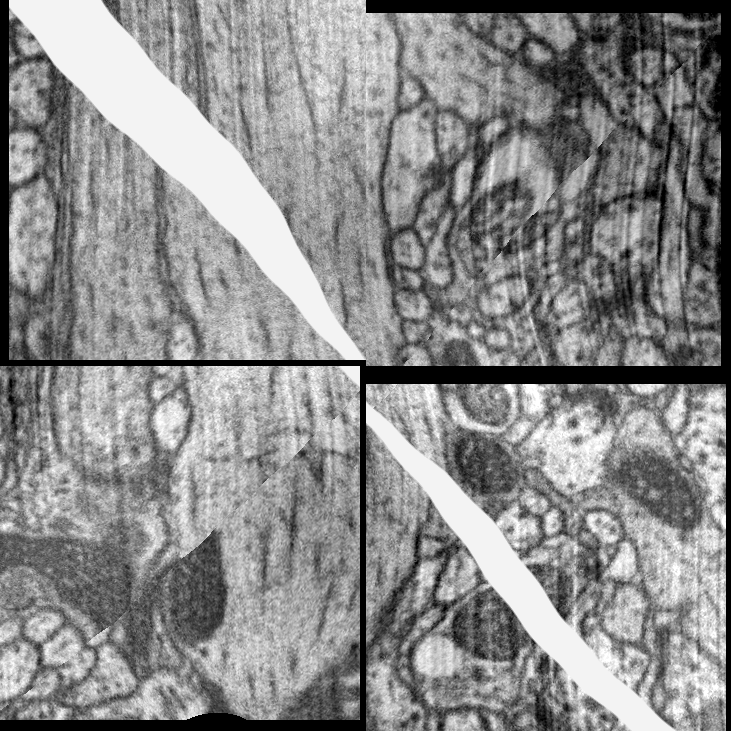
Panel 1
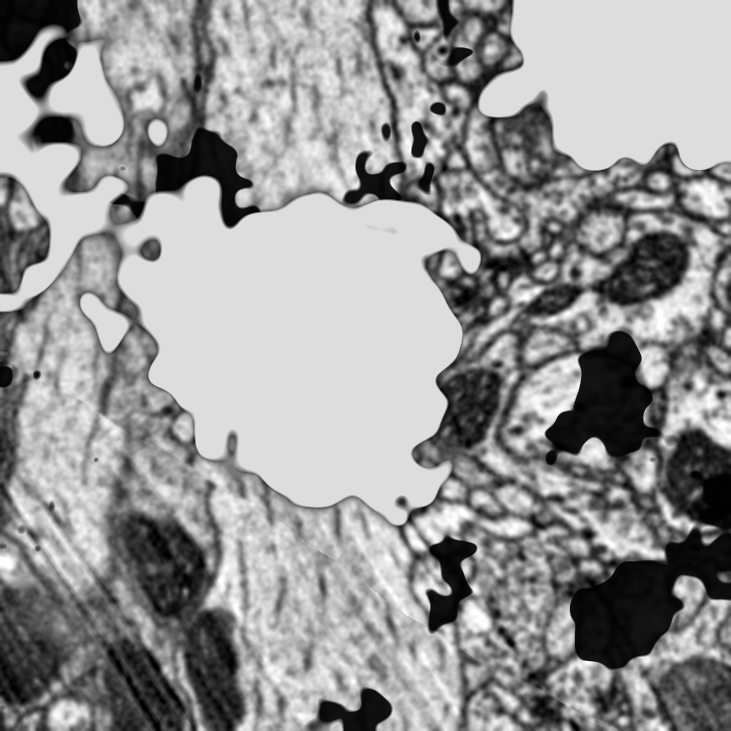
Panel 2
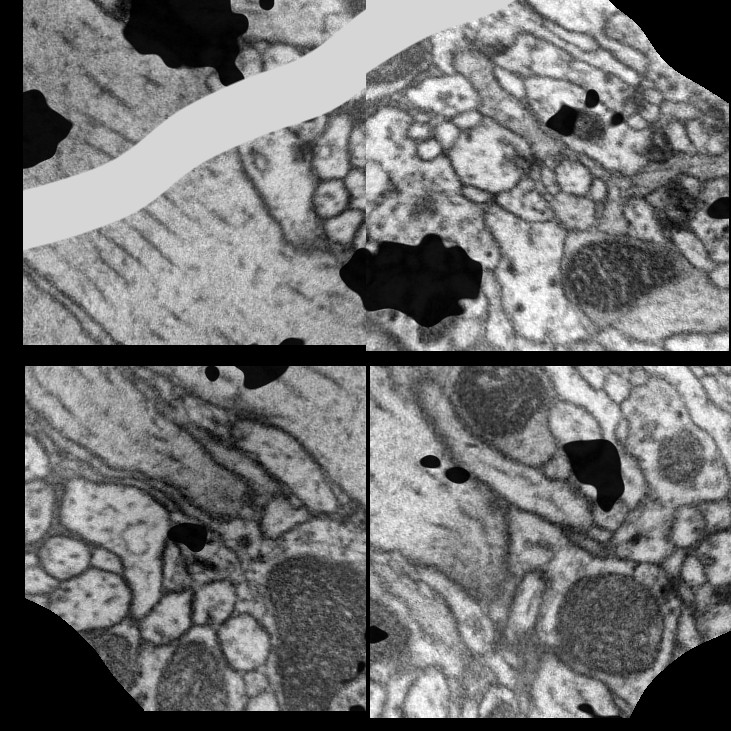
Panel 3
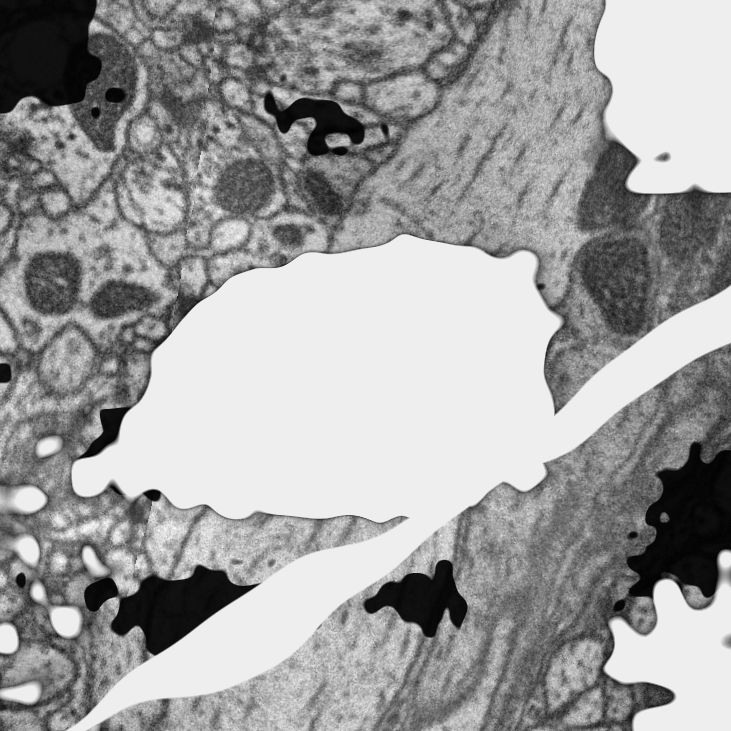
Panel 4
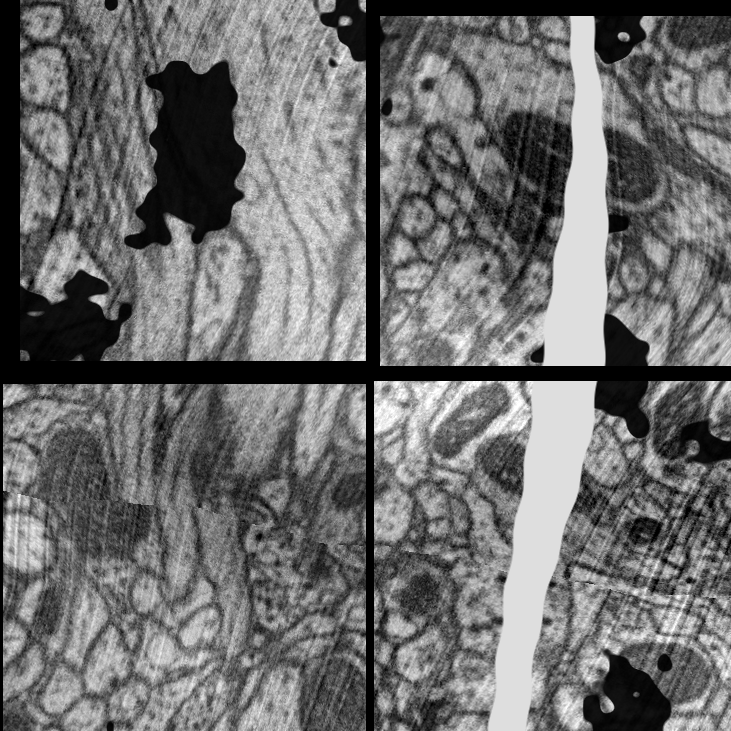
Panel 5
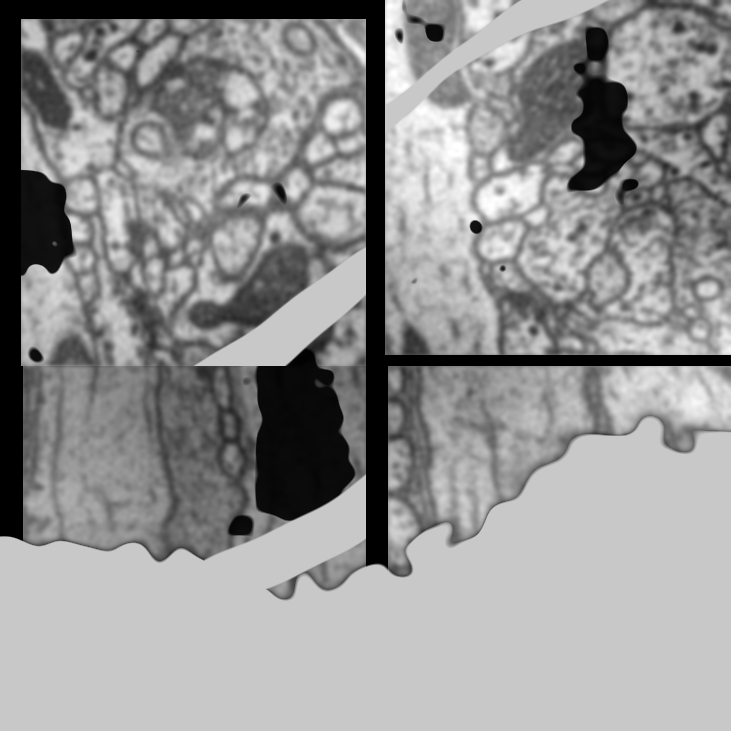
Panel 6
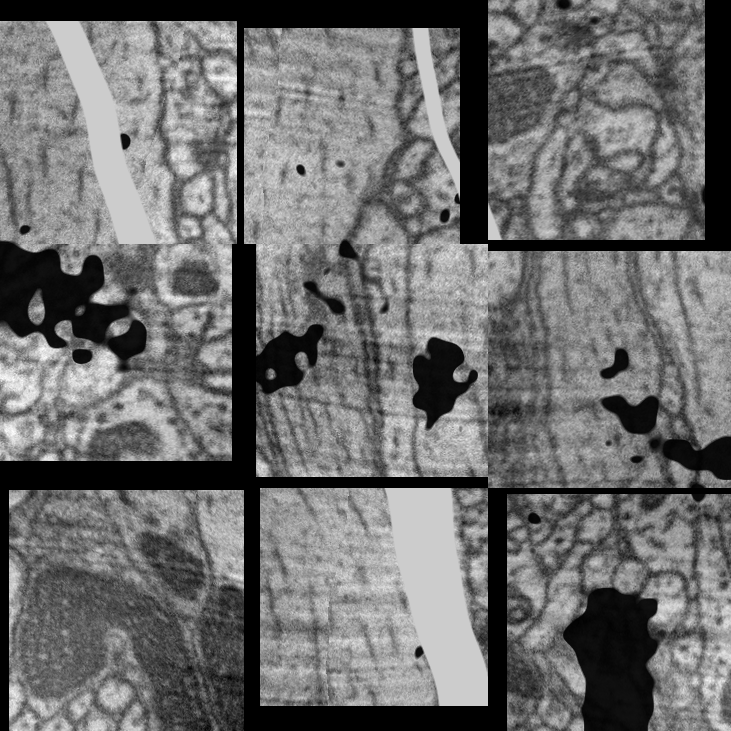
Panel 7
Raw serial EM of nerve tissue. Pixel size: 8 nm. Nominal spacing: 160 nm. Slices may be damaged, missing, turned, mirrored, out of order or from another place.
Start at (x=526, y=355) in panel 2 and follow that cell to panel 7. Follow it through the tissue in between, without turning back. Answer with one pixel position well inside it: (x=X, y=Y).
(x=630, y=575)

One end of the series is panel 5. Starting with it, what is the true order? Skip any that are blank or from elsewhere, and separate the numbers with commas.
5, 3, 1, 7, 4, 2, 6

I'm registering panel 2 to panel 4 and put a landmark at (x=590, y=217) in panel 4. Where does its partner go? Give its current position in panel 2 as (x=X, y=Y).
(x=229, y=581)

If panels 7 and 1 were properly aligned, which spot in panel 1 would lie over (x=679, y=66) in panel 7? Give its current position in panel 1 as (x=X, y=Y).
(x=671, y=616)

